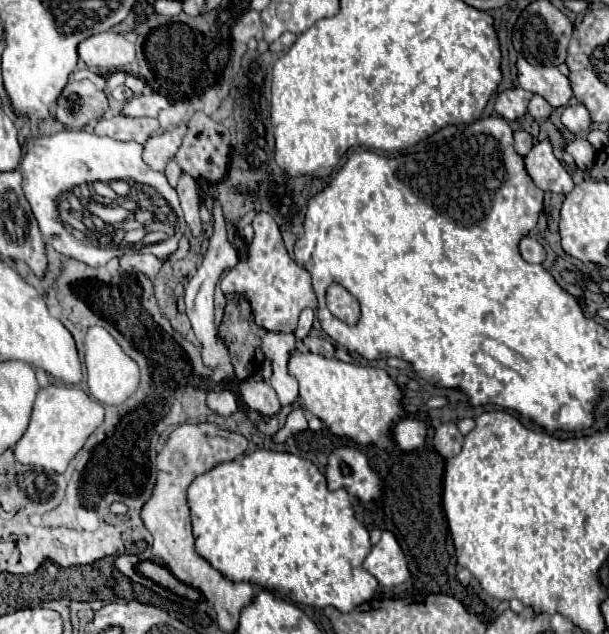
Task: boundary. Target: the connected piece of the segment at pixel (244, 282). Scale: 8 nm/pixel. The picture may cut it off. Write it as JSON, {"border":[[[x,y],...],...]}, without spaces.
{"border":[[[257,212],[253,218],[255,238],[249,246],[247,260],[239,262],[221,280],[223,294],[239,294],[249,300],[255,322],[269,332],[293,332],[303,308],[317,308],[317,298],[311,286],[311,276],[297,266],[285,250],[279,226],[267,212]]]}

